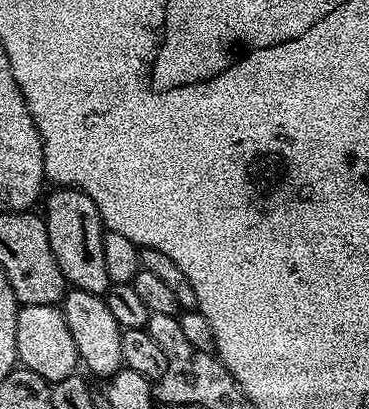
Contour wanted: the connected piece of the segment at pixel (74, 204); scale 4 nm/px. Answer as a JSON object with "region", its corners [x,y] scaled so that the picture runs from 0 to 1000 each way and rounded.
{"region":[[[154,457],[133,484],[125,479],[122,553],[127,584],[138,594],[138,623],[149,623],[149,643],[160,643],[160,663],[171,663],[179,689],[201,707],[247,711],[282,721],[295,702],[290,650],[279,643],[279,584],[287,557],[274,548],[274,513],[247,496],[247,487],[220,462]]]}

